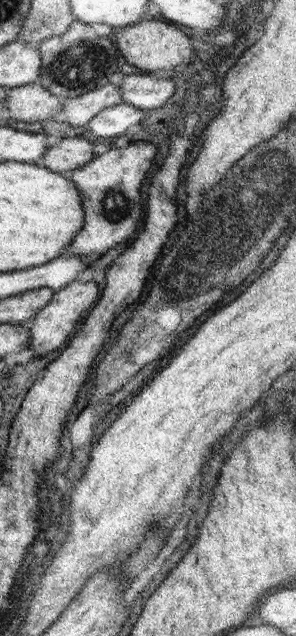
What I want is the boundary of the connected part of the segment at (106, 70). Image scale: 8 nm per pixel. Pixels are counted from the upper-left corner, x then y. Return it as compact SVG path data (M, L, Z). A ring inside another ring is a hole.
M75 19L72 26L62 35L42 40L36 47L40 51L42 61L38 83L63 98L78 97L98 89L106 85L110 77L118 72L120 53L113 43L112 36L100 36L92 26L78 19Z

